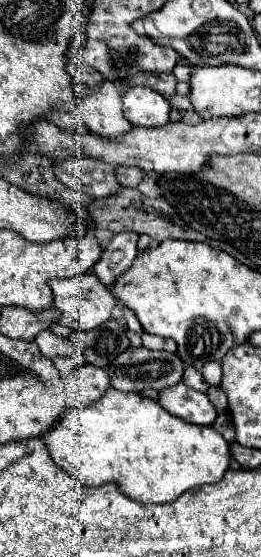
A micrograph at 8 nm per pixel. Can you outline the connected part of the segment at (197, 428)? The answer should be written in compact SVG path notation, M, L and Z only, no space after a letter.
M109 389L101 401L87 409L67 409L63 419L49 433L41 435L41 439L47 443L53 461L77 481L87 485L115 483L129 499L141 503L169 503L193 487L217 483L231 463L229 445L213 427L181 421L179 417L171 417L157 401L141 393L123 393L117 389Z

